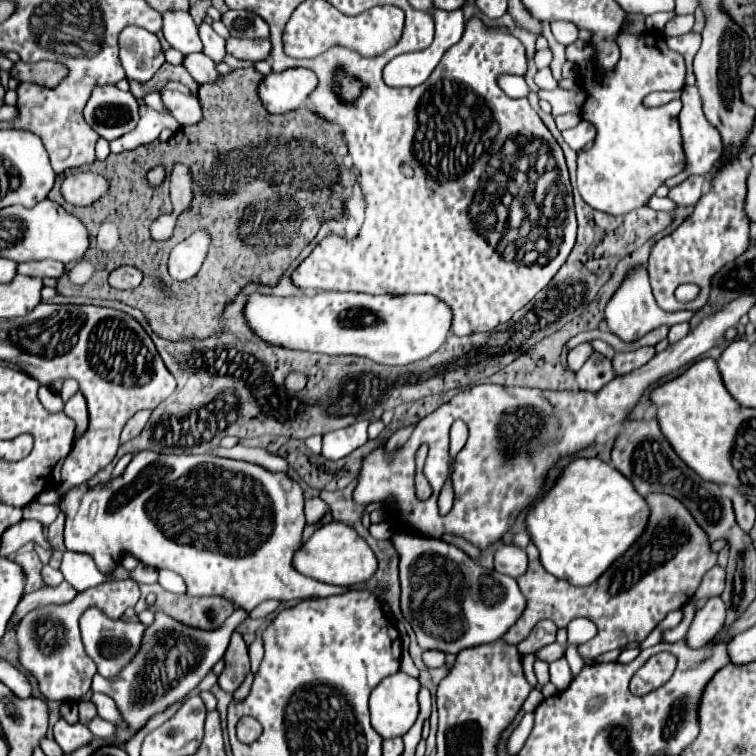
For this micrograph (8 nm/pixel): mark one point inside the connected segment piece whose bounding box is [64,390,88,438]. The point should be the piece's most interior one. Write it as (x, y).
(76, 408)

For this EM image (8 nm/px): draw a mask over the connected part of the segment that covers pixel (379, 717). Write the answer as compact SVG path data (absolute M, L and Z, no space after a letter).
M400 670L398 674L384 678L370 694L370 722L382 738L404 736L410 730L410 726L416 722L418 716L418 700L416 700L418 690L420 690L418 678L412 678Z

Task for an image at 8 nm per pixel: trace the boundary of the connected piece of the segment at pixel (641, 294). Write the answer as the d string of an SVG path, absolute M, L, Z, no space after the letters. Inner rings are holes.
M636 268L630 272L630 276L622 282L622 286L616 290L616 294L612 296L612 300L606 306L606 324L608 330L618 336L624 342L636 342L638 338L642 338L644 334L652 332L654 328L666 324L666 326L674 326L678 322L688 322L692 318L692 312L676 312L676 314L666 314L654 300L652 296L652 288L648 282L648 272L646 268Z

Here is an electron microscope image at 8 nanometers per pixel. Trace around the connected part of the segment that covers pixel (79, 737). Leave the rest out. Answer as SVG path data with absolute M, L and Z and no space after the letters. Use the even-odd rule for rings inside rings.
M58 720L54 726L54 740L64 752L72 752L82 744L90 742L90 730L84 724L68 724L66 720Z

